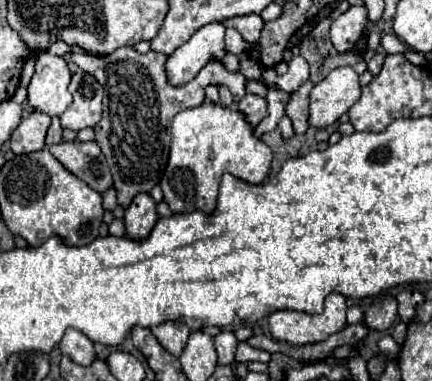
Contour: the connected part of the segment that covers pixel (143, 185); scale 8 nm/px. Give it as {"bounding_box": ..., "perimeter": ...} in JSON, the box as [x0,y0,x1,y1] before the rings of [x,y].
{"bounding_box":[70,46,248,208],"perimeter":[[[130,46],[118,48],[108,56],[90,56],[82,50],[76,50],[70,58],[84,72],[92,74],[104,88],[104,114],[102,120],[94,126],[96,142],[102,154],[108,160],[114,190],[118,194],[118,204],[122,208],[130,206],[130,202],[142,194],[150,192],[162,178],[162,172],[168,162],[170,148],[170,122],[178,110],[202,106],[206,100],[206,86],[226,86],[239,102],[246,94],[244,82],[248,76],[228,72],[220,62],[210,62],[202,72],[182,88],[174,88],[166,82],[164,62],[166,54],[148,52],[140,54]]]}

